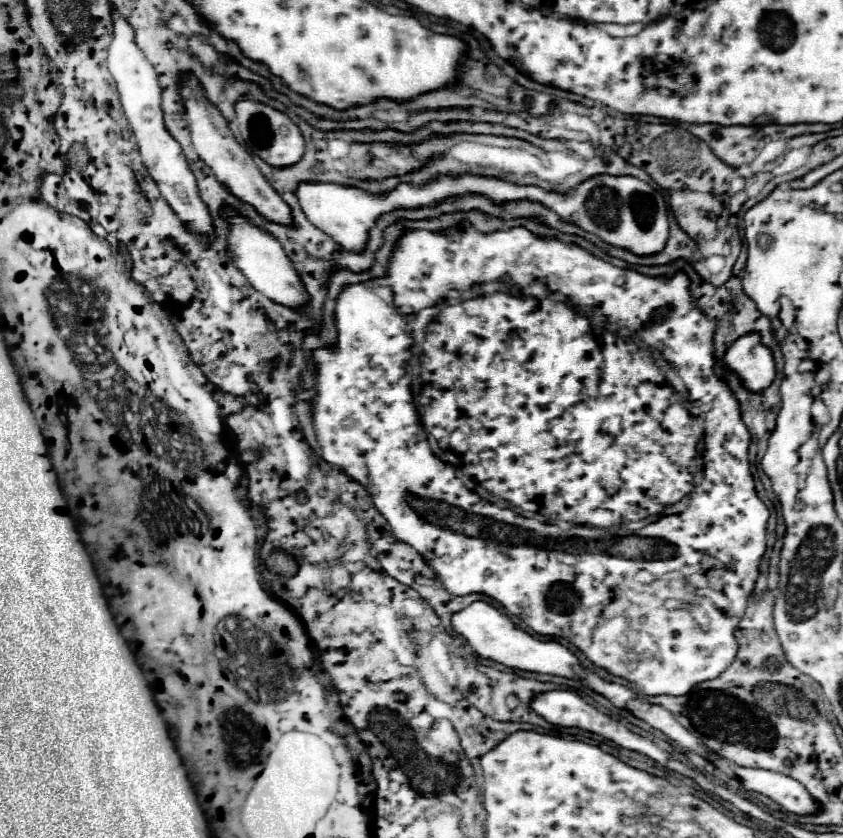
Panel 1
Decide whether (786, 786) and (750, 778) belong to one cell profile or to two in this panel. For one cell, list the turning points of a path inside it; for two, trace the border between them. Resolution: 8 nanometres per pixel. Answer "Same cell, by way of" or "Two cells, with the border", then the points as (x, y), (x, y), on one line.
Same cell, by way of (768, 781)

